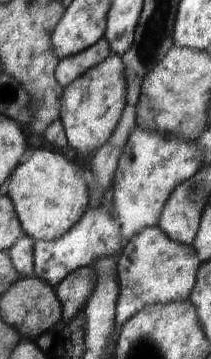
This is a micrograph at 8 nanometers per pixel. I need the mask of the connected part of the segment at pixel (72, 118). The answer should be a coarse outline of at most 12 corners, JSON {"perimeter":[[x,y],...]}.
{"perimeter":[[114,53],[64,87],[67,144],[98,150],[127,103]]}

